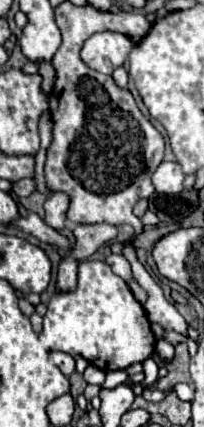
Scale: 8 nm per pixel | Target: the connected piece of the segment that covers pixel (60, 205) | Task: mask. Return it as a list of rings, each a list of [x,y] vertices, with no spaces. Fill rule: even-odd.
[[[51,191],[43,207],[45,207],[45,223],[51,225],[53,229],[63,229],[69,209],[69,195],[61,191]]]

